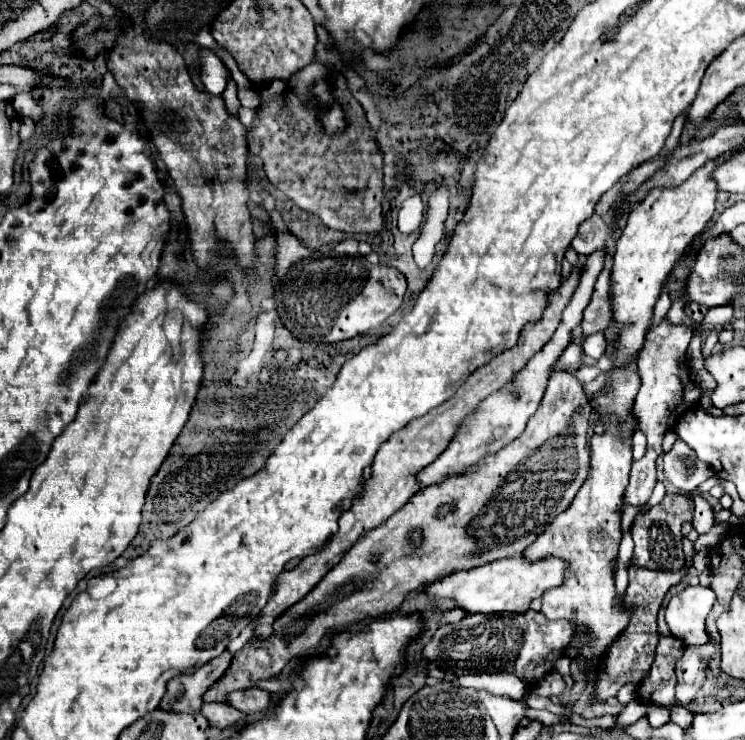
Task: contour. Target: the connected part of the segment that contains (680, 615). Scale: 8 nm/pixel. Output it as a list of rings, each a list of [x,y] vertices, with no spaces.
[[[687,586],[681,594],[673,596],[665,610],[671,634],[683,644],[705,644],[705,618],[709,616],[713,602],[713,590],[703,586]]]

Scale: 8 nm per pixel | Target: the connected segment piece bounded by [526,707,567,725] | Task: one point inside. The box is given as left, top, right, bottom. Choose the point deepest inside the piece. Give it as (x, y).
(547, 718)

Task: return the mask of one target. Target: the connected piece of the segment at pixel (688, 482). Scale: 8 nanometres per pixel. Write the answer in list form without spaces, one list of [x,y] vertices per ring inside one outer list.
[[[677,440],[673,448],[663,458],[663,472],[669,484],[679,488],[681,492],[691,492],[699,484],[703,484],[709,476],[713,476],[713,468],[697,458],[693,448],[689,448],[683,440]]]

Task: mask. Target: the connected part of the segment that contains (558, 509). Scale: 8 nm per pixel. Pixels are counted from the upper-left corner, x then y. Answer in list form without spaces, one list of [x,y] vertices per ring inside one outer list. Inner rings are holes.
[[[553,372],[539,402],[539,410],[529,418],[525,432],[507,444],[501,452],[483,460],[473,472],[455,476],[437,486],[429,486],[413,496],[385,524],[373,528],[343,556],[343,560],[327,572],[327,576],[297,604],[285,610],[273,624],[269,638],[253,638],[233,654],[227,672],[203,694],[203,702],[227,704],[227,696],[235,690],[247,690],[261,680],[271,680],[297,656],[303,656],[319,646],[321,638],[333,628],[343,628],[363,620],[383,620],[393,614],[405,594],[431,584],[449,572],[469,570],[495,560],[519,556],[545,528],[573,502],[589,474],[589,396],[575,372]]]

